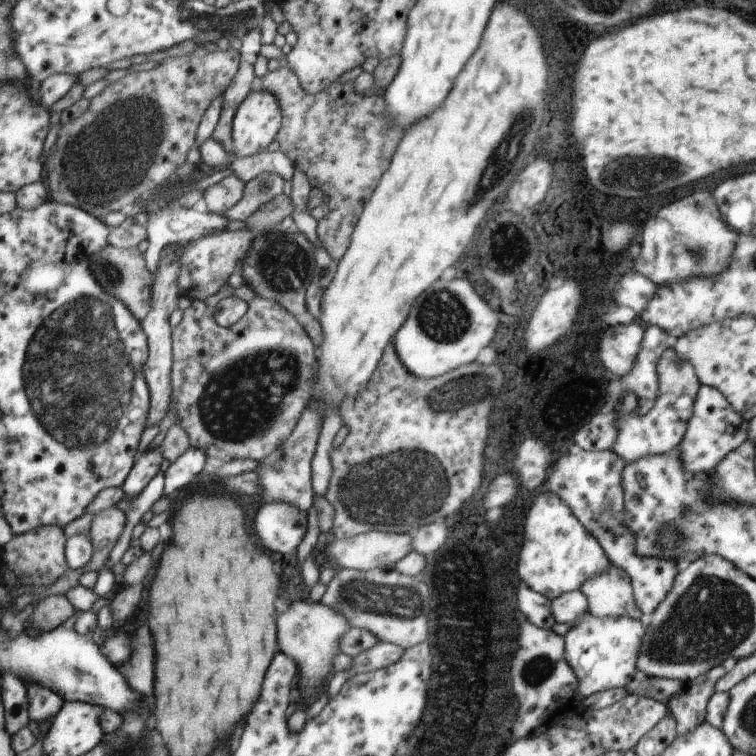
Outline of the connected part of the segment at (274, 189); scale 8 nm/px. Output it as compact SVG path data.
M259 174L257 178L249 180L245 184L243 196L241 200L227 210L223 216L227 220L247 220L249 216L253 216L259 208L263 208L265 204L269 204L271 200L275 200L277 196L281 196L283 188L283 178L277 174Z

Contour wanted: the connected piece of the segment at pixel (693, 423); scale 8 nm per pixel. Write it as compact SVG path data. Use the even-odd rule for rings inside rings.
M699 386L699 392L693 402L693 414L687 422L687 432L679 444L681 462L691 474L707 474L713 470L729 452L735 452L747 440L749 422L743 420L723 398L717 388Z

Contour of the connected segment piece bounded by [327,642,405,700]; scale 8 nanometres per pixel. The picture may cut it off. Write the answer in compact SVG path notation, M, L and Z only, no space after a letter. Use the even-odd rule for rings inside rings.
M375 644L369 652L359 654L353 658L353 666L347 674L341 672L333 672L333 676L329 678L329 690L327 690L327 700L333 700L335 694L339 694L345 676L355 676L355 674L365 674L365 672L375 672L375 670L383 670L393 666L395 662L399 662L399 658L403 656L403 648L395 646L395 644Z

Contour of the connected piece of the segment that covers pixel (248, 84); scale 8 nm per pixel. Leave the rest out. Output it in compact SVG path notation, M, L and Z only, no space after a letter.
M261 26L253 32L249 32L239 48L241 54L241 70L237 70L237 76L229 84L229 88L223 92L223 104L221 104L221 114L219 122L211 134L211 138L219 144L227 142L231 138L231 128L233 128L233 116L237 106L245 100L245 96L253 90L253 64L255 58L259 56L259 46L261 46Z

